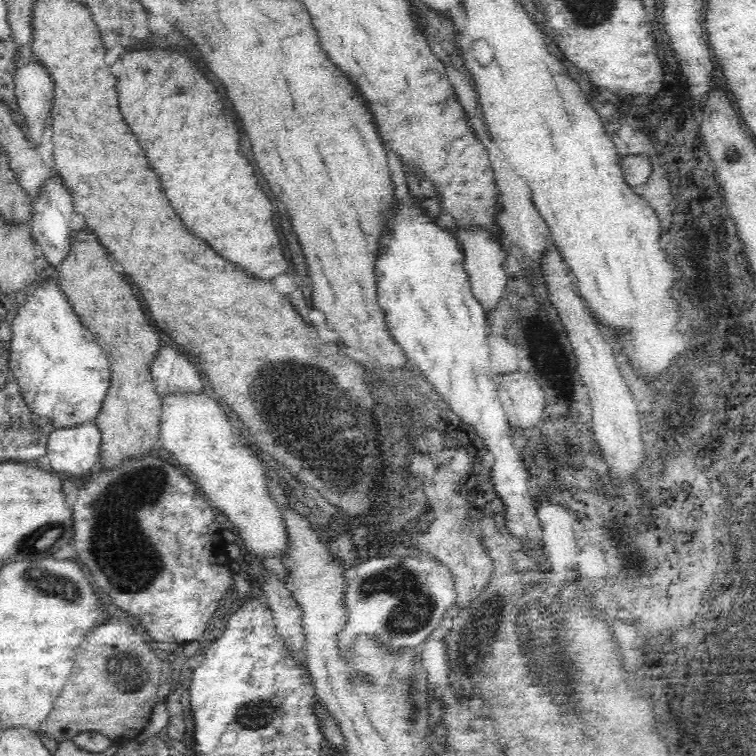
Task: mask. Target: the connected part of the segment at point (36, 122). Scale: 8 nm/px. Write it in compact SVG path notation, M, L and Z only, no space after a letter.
M36 58L18 68L15 77L15 95L22 121L27 129L27 138L34 139L36 146L41 143L46 119L54 103L54 82L51 72Z

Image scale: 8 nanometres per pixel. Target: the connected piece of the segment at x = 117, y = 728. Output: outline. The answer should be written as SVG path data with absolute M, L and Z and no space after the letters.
M120 613L116 618L111 618L96 628L92 627L84 642L78 646L74 667L53 704L52 712L39 726L38 731L50 735L59 743L72 741L72 738L76 738L82 732L100 733L117 743L136 739L150 722L158 690L156 678L162 666L162 660L155 654L154 648L150 648L142 626L130 624L126 615Z

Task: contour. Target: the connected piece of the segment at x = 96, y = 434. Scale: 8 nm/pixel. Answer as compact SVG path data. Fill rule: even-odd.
M94 421L54 429L49 434L46 454L51 470L72 479L96 469L100 444L102 431Z

